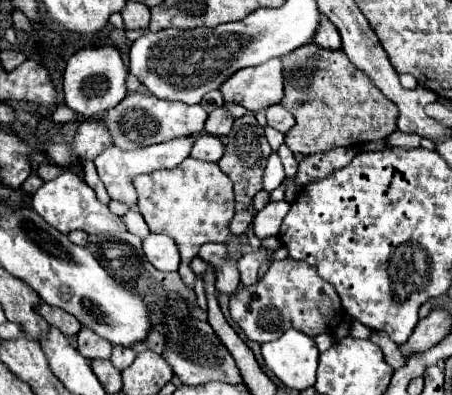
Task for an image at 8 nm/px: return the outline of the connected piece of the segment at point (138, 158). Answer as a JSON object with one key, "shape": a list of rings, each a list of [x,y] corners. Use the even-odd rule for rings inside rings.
{"shape":[[[195,135],[193,137],[181,137],[181,139],[175,139],[175,141],[165,141],[165,143],[159,143],[159,145],[151,145],[151,147],[143,147],[143,149],[133,149],[133,151],[125,151],[125,149],[119,149],[119,147],[105,149],[101,155],[95,157],[95,167],[97,167],[99,179],[103,181],[103,185],[105,185],[105,189],[107,189],[111,199],[123,201],[131,209],[135,209],[137,197],[135,197],[135,189],[131,185],[131,179],[135,175],[151,173],[151,171],[157,171],[157,169],[175,169],[183,159],[189,157],[195,139],[197,139]]]}

